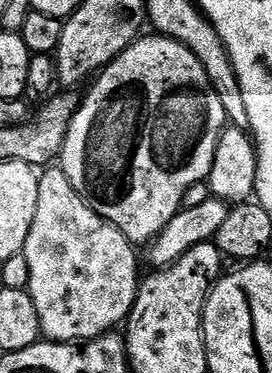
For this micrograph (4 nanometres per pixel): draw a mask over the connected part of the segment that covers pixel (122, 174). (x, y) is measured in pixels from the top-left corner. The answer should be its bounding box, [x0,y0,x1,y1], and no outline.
[59,35,218,247]

